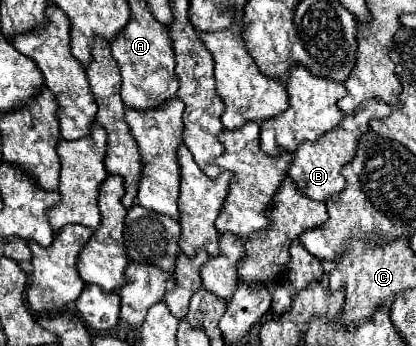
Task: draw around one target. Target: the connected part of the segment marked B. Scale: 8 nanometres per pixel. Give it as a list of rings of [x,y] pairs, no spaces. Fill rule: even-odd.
[[[368,101],[356,115],[344,117],[342,125],[338,125],[338,129],[332,129],[332,133],[326,133],[318,139],[316,145],[300,145],[298,151],[294,151],[294,159],[292,159],[292,167],[288,171],[288,177],[296,183],[298,191],[314,201],[330,201],[334,197],[338,197],[344,189],[346,189],[346,179],[340,175],[340,171],[354,159],[356,155],[356,147],[362,139],[362,135],[366,135],[370,131],[370,119],[384,119],[392,113],[390,105],[382,105],[382,101]]]

